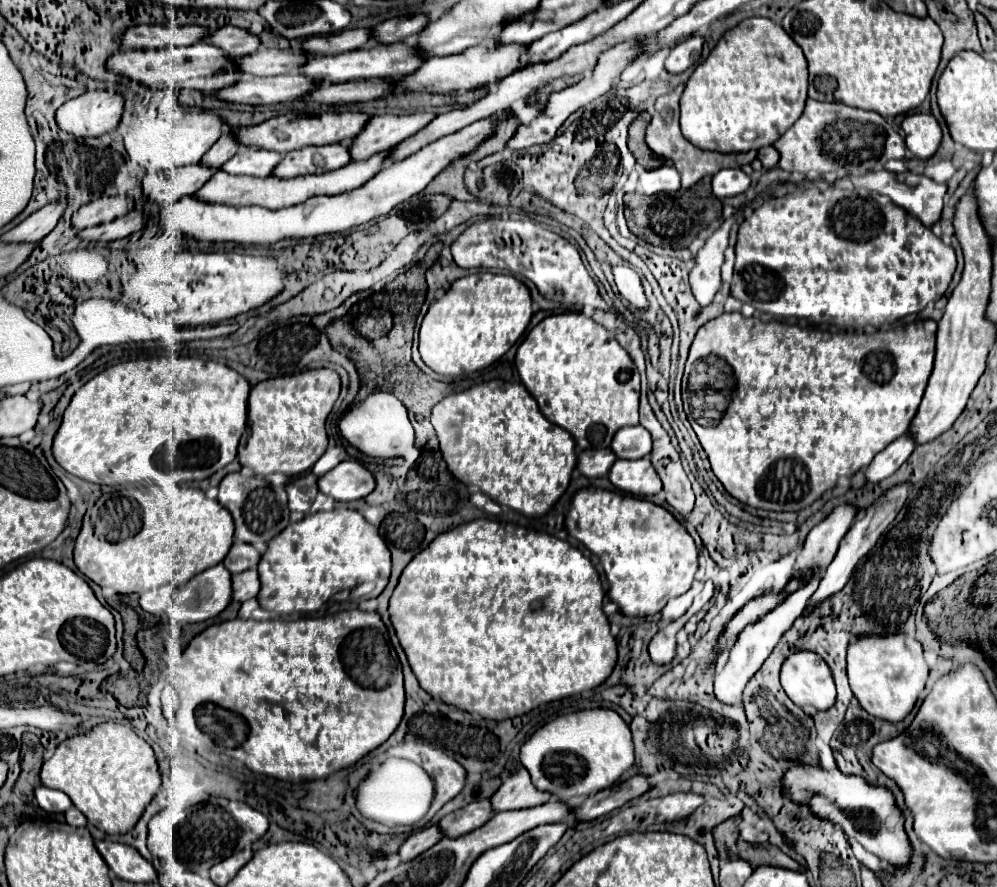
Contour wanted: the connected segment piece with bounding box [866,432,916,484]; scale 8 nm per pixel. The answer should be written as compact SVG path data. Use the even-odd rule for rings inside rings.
M908 432L904 436L900 436L898 440L894 440L892 444L888 444L874 460L872 464L866 468L866 478L868 482L876 484L888 476L892 476L912 454L916 446L912 444L912 440L908 440Z

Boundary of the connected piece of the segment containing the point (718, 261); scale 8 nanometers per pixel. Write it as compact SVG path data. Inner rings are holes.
M726 220L704 244L704 248L696 254L696 266L690 272L690 286L694 292L694 298L708 306L712 304L714 296L718 294L722 286L720 268L724 264L724 252L728 248L728 236L730 236L732 220Z

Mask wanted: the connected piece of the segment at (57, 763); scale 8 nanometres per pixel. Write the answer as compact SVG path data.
M116 722L98 724L88 734L64 740L54 756L44 762L40 780L44 786L68 794L88 822L106 834L130 832L162 782L150 744Z

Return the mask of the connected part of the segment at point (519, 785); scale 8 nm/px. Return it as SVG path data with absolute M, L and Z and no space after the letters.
M520 768L516 774L512 774L504 784L498 788L498 792L490 798L492 800L492 812L506 812L506 810L520 810L520 808L536 808L540 804L546 804L552 796L548 792L538 790L530 782L530 774L526 768Z

